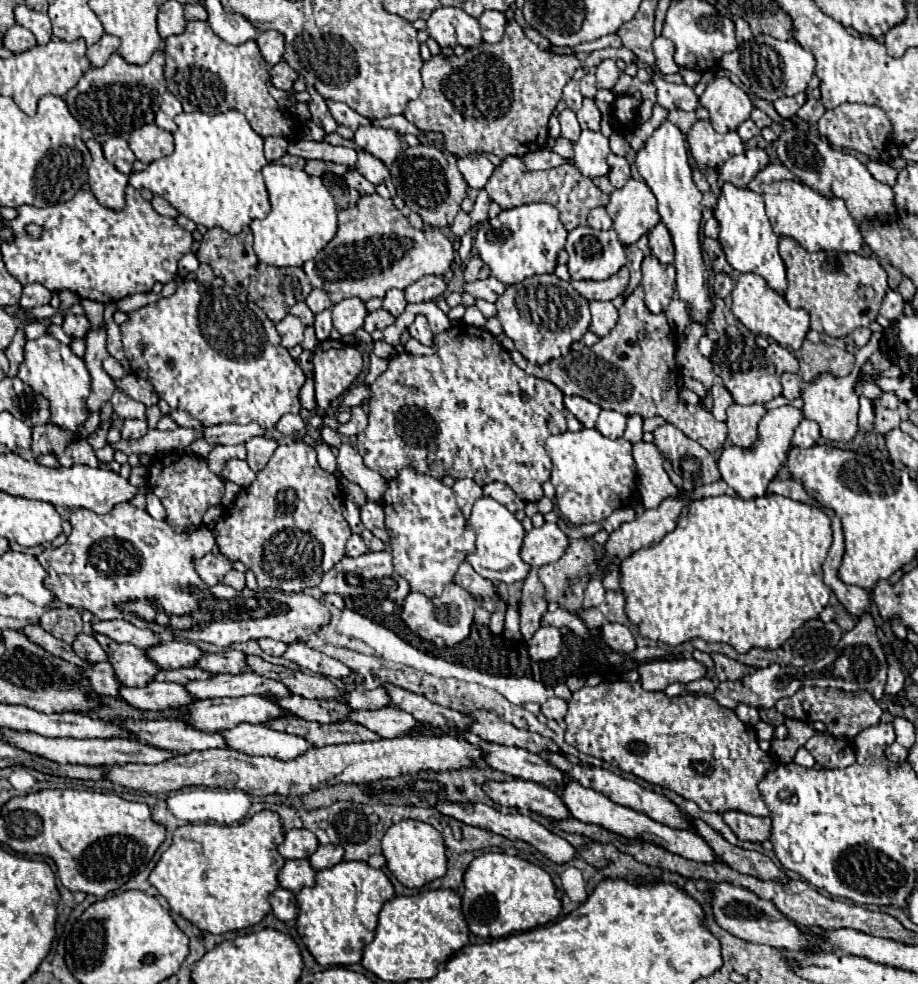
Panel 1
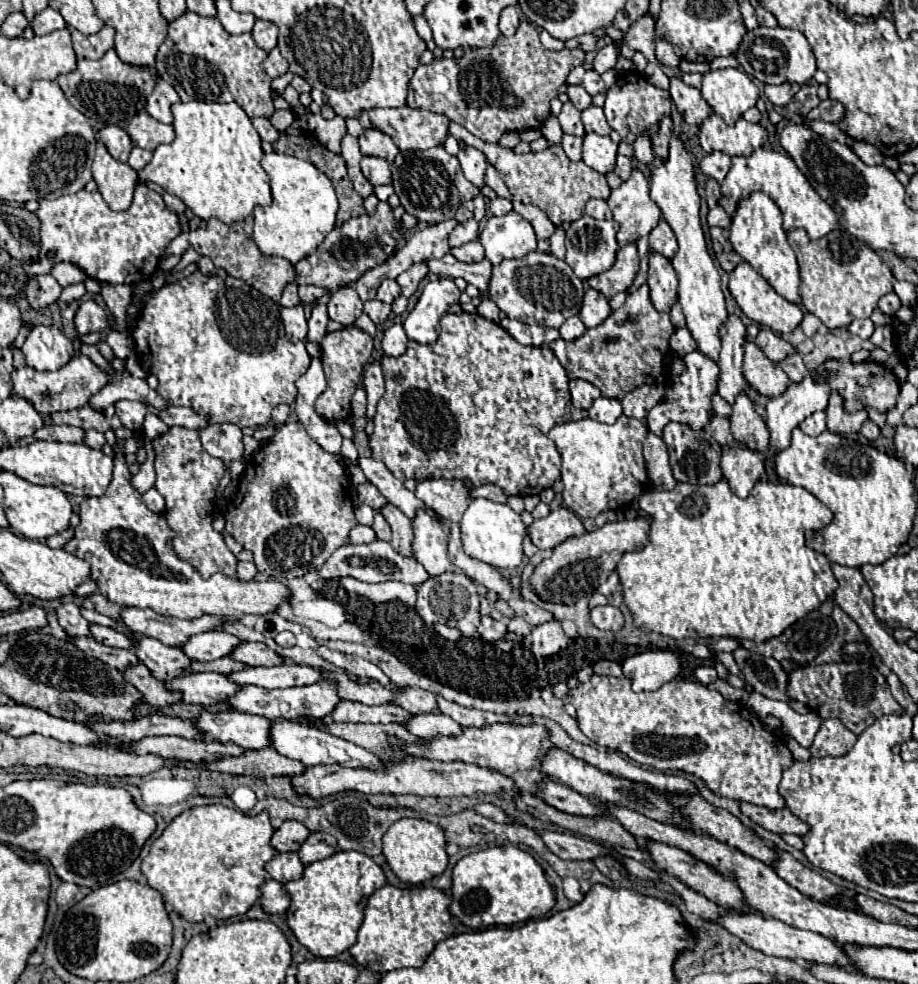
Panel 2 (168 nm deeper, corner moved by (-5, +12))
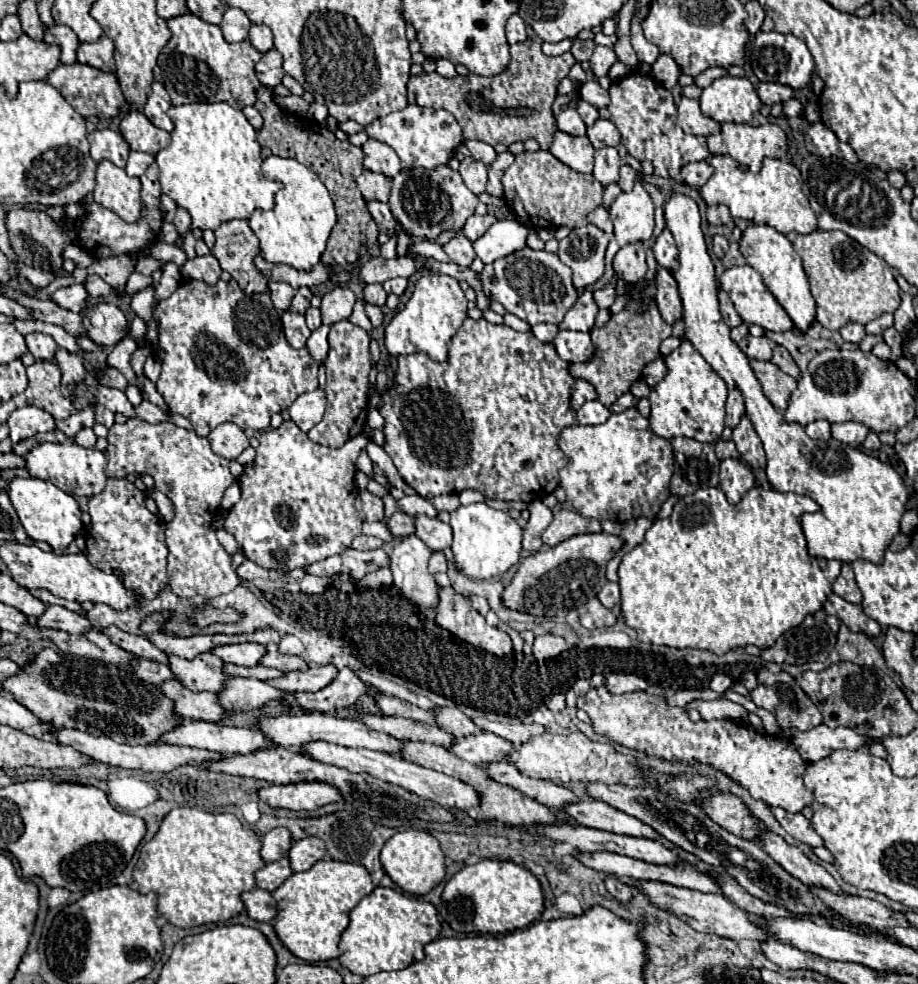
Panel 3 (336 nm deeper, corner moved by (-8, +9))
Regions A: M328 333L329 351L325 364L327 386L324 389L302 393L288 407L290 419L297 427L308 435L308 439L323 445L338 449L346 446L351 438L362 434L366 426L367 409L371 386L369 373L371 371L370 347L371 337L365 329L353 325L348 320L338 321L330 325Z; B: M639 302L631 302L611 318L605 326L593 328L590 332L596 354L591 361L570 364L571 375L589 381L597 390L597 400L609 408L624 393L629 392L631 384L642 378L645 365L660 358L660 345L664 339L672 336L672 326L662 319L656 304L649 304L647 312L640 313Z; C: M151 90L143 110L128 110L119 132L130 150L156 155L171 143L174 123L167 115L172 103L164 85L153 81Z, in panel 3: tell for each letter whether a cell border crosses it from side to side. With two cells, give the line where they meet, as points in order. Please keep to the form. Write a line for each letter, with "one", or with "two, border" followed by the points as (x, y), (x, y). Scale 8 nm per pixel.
A: two, border (324, 389), (326, 402), (322, 417), (306, 433)
B: one
C: two, border (142, 110), (154, 124), (169, 132)

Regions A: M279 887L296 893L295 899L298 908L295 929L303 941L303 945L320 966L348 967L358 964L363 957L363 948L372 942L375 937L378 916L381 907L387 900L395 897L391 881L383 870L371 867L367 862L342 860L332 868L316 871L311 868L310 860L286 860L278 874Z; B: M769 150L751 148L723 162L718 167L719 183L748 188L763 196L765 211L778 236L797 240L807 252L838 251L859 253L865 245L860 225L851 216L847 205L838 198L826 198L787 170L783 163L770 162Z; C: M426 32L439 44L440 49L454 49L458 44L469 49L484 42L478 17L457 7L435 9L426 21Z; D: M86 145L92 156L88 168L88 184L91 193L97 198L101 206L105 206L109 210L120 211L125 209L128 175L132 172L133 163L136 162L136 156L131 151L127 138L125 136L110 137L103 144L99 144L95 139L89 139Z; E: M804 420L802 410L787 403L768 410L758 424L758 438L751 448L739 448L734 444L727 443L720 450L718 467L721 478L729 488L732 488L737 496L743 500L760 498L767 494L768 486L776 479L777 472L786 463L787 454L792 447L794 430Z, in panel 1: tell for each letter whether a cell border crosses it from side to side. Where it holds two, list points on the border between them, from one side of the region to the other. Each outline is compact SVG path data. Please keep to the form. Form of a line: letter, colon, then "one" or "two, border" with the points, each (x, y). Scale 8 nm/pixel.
A: two, border (317, 871), (314, 876), (314, 884), (302, 887), (296, 893)
B: two, border (770, 163), (764, 166), (749, 181), (746, 187)
C: one
D: two, border (102, 144), (101, 149), (104, 157), (127, 175)
E: one

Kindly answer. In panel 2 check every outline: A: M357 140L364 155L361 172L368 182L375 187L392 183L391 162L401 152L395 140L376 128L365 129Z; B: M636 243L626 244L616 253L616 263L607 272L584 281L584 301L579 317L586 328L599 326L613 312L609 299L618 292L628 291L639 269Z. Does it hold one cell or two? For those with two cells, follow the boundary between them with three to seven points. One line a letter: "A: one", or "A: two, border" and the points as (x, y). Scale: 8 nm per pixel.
A: two, border (364, 155), (383, 157), (390, 163)
B: two, border (586, 286), (593, 287), (609, 298)

